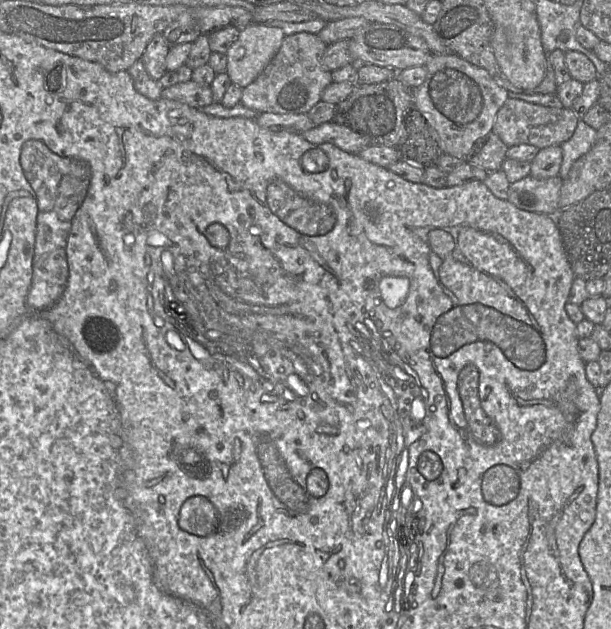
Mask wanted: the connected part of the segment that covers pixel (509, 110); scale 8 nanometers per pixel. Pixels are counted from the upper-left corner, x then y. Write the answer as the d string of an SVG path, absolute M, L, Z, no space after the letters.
M507 99L495 117L492 132L508 148L528 144L541 150L550 146L561 146L567 142L575 132L579 120L571 108L552 108L518 99Z

